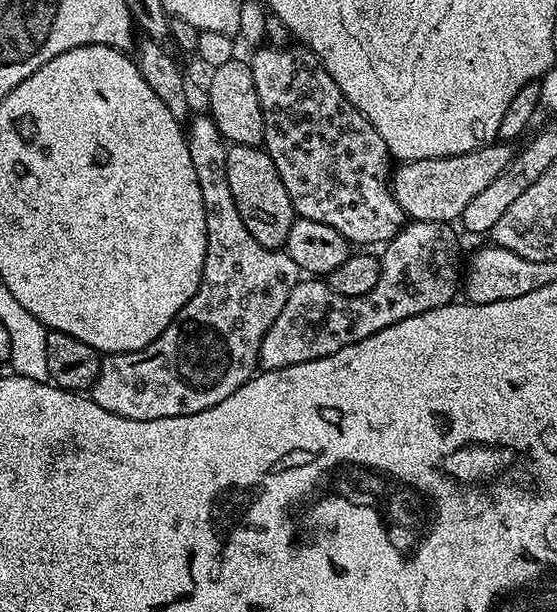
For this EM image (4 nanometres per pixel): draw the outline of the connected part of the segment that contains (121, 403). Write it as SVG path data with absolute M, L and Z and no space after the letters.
M207 113L193 117L186 126L188 151L194 164L194 176L198 176L198 188L202 188L202 204L206 211L206 260L202 268L200 286L194 296L174 316L174 320L146 348L106 354L101 357L98 380L94 380L90 397L98 408L126 420L162 420L174 416L190 416L206 408L214 408L230 392L242 388L257 373L260 345L274 320L286 308L290 292L302 281L302 271L283 250L267 250L242 224L234 196L230 196L230 184L226 180L226 156L228 146L218 132L214 120Z

